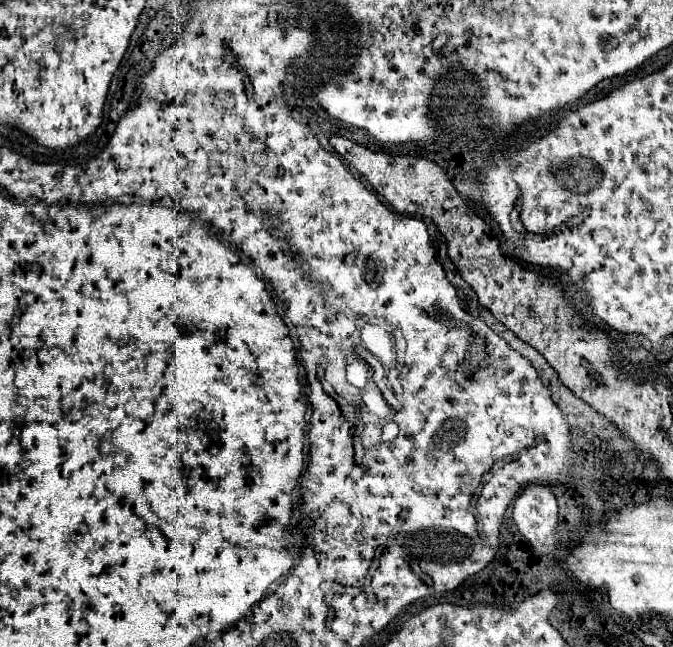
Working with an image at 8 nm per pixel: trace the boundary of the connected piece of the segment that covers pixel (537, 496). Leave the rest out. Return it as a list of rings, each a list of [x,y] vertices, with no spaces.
[[[531,484],[515,500],[513,520],[519,528],[519,534],[527,540],[535,556],[547,556],[559,546],[559,516],[557,500],[549,486]]]

